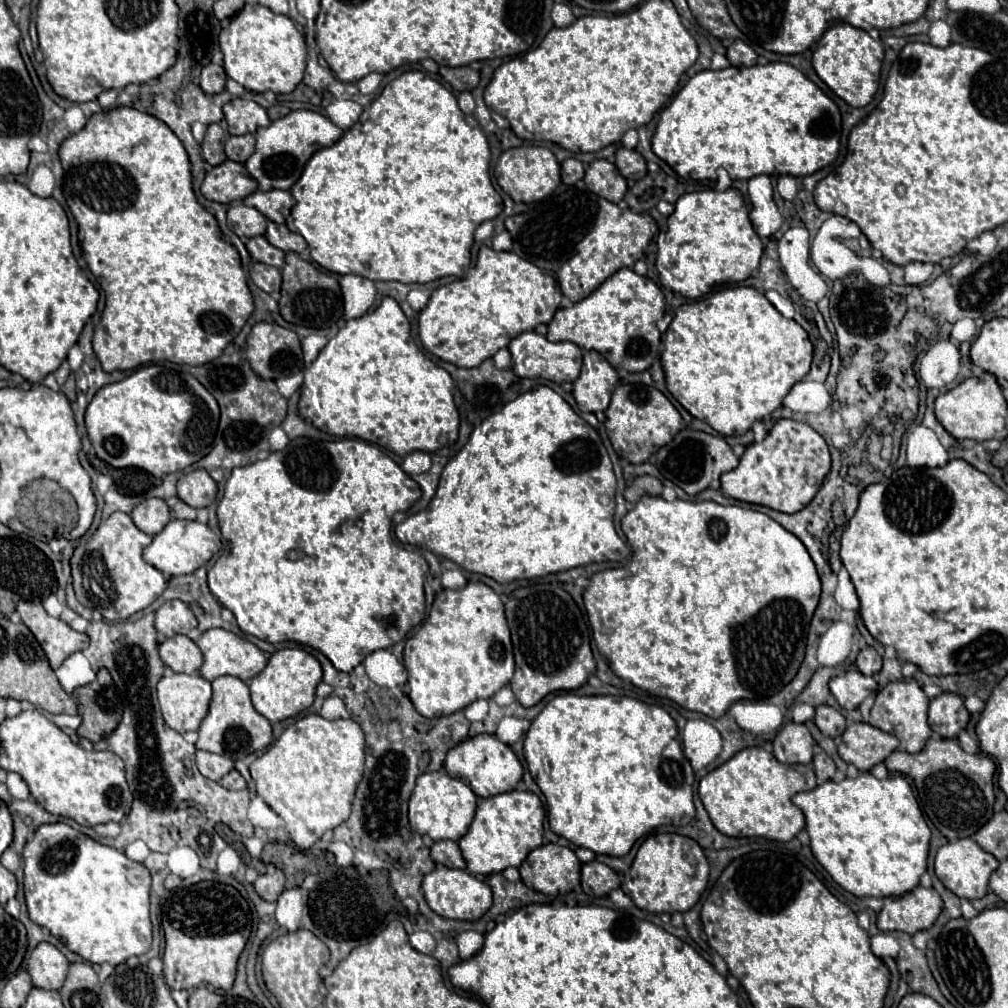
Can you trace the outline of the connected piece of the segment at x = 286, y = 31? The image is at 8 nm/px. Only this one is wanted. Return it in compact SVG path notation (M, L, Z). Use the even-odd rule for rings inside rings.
M244 5L244 9L220 33L226 75L254 93L292 93L304 77L306 41L296 23L286 15L276 15L264 5Z

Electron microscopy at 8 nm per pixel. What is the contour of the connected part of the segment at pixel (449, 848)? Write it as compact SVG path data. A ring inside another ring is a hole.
M436 841L432 845L432 859L436 863L452 867L452 869L466 869L462 851L456 841Z

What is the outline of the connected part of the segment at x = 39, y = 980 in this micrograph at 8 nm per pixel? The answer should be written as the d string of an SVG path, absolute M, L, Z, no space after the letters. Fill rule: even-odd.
M40 943L30 959L28 959L28 973L32 975L34 987L58 991L68 973L68 959L50 943Z

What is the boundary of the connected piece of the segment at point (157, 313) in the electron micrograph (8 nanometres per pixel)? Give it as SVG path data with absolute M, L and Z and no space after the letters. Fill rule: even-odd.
M114 107L110 111L94 113L82 131L68 137L60 145L60 159L62 159L62 167L64 167L66 203L74 215L74 219L78 221L78 239L82 245L82 257L86 259L88 269L92 271L98 285L106 293L106 309L104 309L100 323L94 330L92 339L94 353L100 359L104 371L114 371L114 369L128 371L138 365L146 365L146 363L154 363L154 361L172 361L178 365L204 365L204 363L214 361L218 355L222 355L224 347L240 333L240 329L248 321L248 317L254 309L254 301L250 297L246 273L242 269L240 255L238 255L236 247L222 239L220 227L218 227L218 221L214 215L206 213L206 219L204 219L204 207L196 201L196 195L192 189L192 173L190 173L188 153L186 153L182 141L176 137L176 133L164 121L160 121L148 113L142 113L132 107Z

